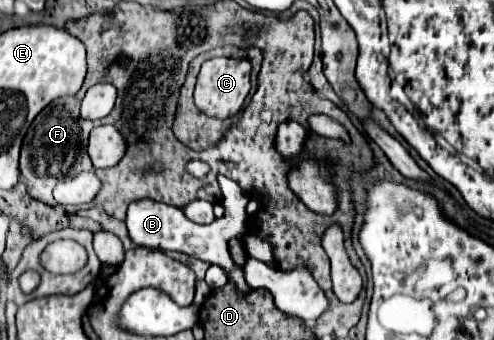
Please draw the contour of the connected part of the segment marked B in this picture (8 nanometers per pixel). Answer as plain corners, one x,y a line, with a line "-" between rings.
219,177
219,187
223,193
221,205
225,207
225,215
221,219
215,219
209,225
199,225
193,223
189,219
185,219
183,211
167,205
167,203
157,203
153,199
139,199
139,201
131,201
127,205
127,229
129,229
129,237
133,239
133,243
141,245
141,247
149,247
149,249
161,249
161,251
181,251
187,253
191,257
197,257
201,261
219,265
227,271
227,275
237,283
237,289
247,293
251,287
245,283
243,277
243,269
235,267
229,249
227,249
227,241
231,237
241,237
247,231
247,203
249,203
249,193
245,193
233,179
229,177

